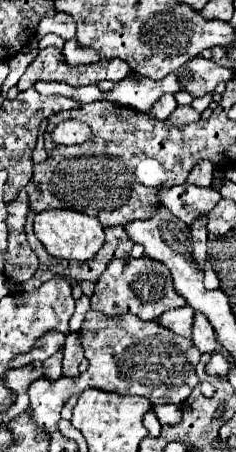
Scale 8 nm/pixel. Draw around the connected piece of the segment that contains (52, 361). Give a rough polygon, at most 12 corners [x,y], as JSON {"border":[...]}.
{"border":[[64,347],[48,358],[43,375],[49,381],[62,376]]}

